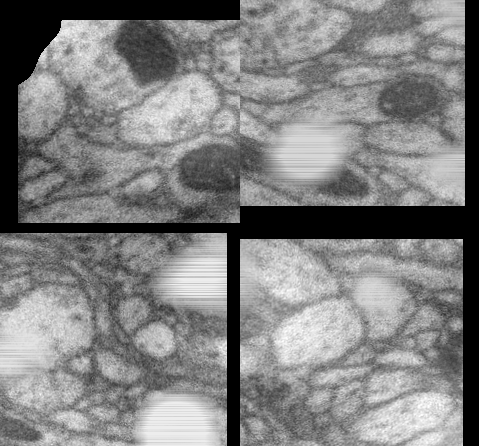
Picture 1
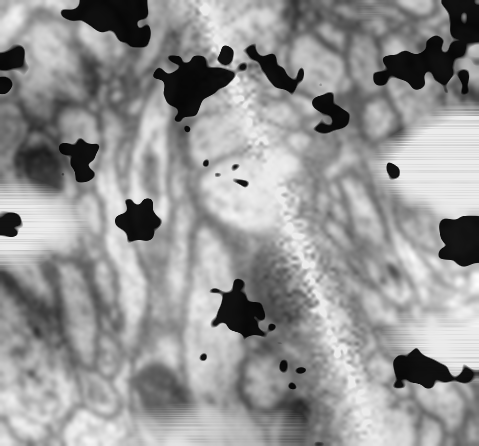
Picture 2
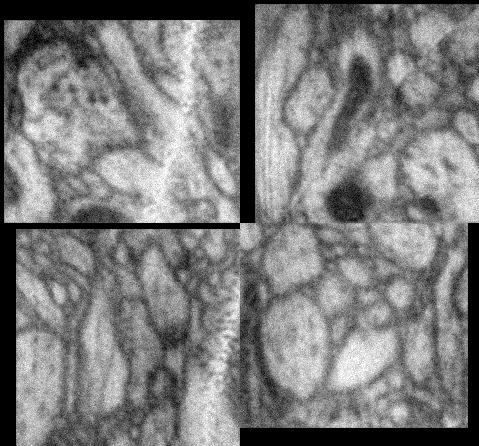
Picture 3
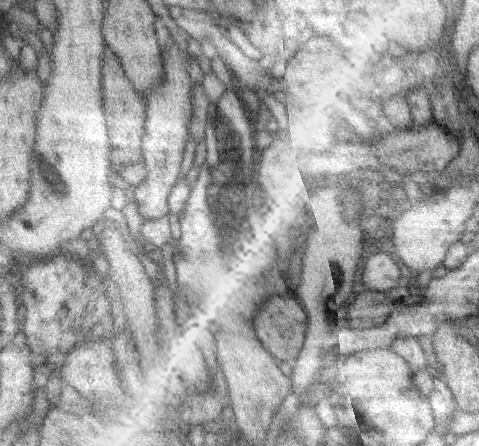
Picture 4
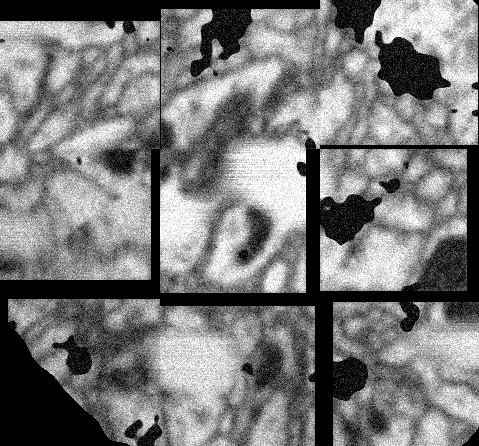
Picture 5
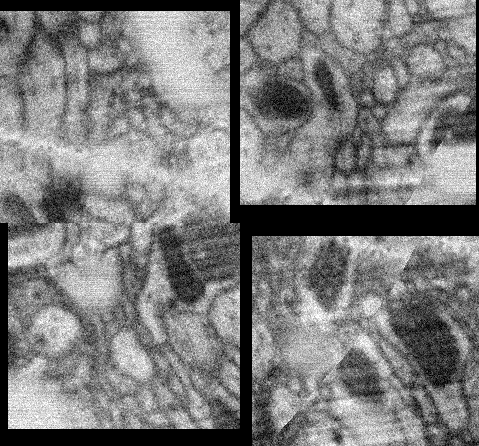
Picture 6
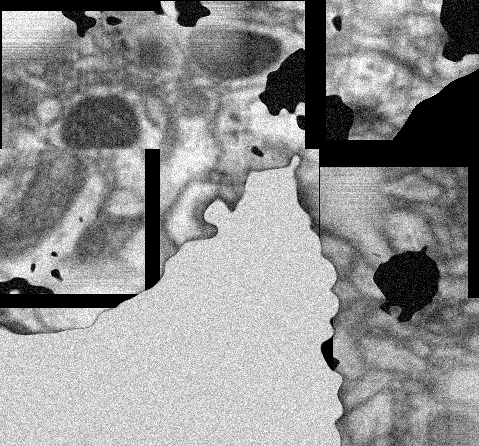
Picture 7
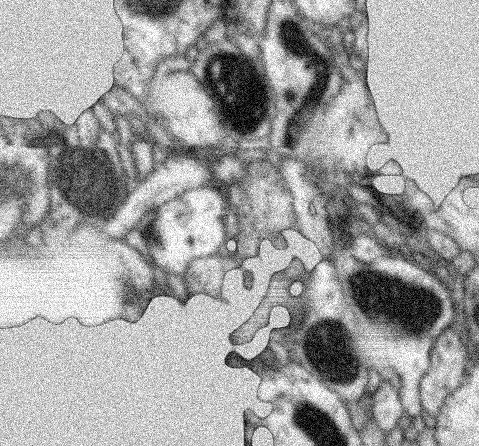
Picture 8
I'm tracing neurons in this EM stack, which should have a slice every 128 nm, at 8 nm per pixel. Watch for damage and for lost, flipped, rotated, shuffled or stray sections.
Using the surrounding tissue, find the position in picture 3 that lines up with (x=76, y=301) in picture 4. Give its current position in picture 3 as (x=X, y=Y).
(x=76, y=100)

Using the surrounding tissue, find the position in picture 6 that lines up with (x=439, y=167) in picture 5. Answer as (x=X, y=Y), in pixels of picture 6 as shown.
(x=375, y=84)

